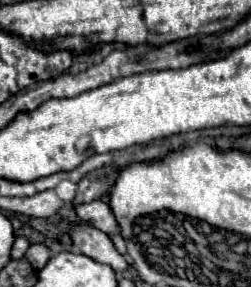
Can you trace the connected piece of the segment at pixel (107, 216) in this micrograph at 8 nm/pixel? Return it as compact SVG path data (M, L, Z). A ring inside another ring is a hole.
M92 201L86 205L78 205L74 209L84 221L92 223L96 229L104 231L106 235L118 235L120 233L120 225L114 217L114 211L110 209L110 205L106 201Z

